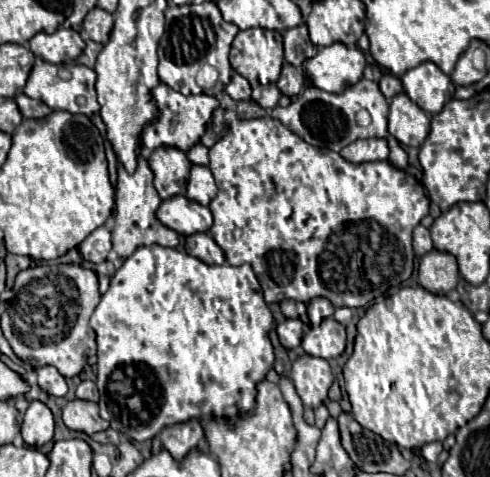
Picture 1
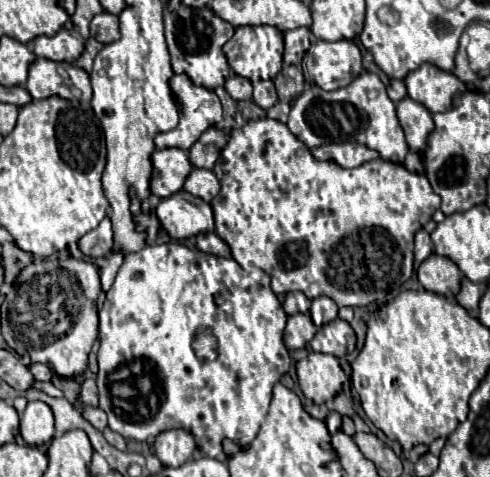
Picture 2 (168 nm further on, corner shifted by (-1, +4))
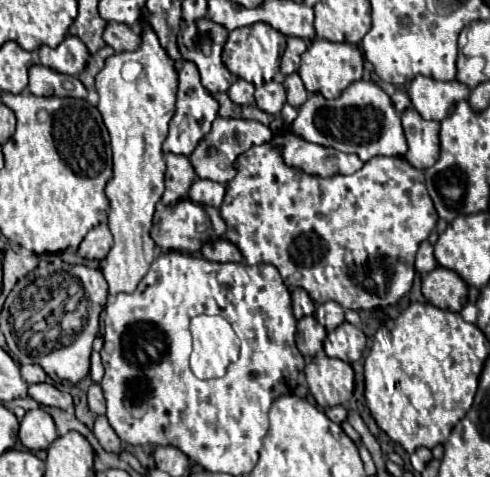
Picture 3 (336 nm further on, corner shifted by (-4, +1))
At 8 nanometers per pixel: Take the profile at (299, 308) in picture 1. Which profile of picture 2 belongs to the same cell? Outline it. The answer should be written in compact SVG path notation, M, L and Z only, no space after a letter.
M289 292L285 297L285 312L287 314L306 313L309 311L311 301L302 292Z

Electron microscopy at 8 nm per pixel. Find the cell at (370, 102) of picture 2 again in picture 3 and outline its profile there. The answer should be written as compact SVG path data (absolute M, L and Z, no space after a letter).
M372 81L352 83L338 99L324 99L320 93L312 93L298 109L292 131L310 143L332 147L342 153L354 153L362 161L376 155L402 157L406 153L406 137L400 117L394 111L390 97Z

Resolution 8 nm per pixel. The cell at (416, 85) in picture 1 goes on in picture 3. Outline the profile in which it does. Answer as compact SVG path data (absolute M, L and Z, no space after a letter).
M418 75L408 89L412 107L432 121L446 119L458 101L468 101L470 89L458 81L436 81L432 77Z

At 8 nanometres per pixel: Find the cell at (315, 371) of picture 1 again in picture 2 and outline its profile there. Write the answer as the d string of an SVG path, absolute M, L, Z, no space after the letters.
M309 352L307 358L295 364L301 392L315 404L325 404L335 398L345 382L339 360L331 354Z

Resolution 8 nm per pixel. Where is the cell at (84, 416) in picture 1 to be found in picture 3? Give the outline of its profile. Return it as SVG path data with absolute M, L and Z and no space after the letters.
M98 415L98 417L96 417L94 435L96 435L96 439L100 441L100 445L102 445L104 451L120 455L120 451L122 451L122 441L118 439L116 431L112 429L112 425L108 423L108 419L106 419L104 415Z

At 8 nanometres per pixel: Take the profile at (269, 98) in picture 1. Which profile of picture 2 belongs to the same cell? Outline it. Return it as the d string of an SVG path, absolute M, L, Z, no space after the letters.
M260 80L258 82L252 82L253 84L253 100L261 106L261 108L271 108L275 102L277 102L277 92L275 92L275 86L273 81Z

